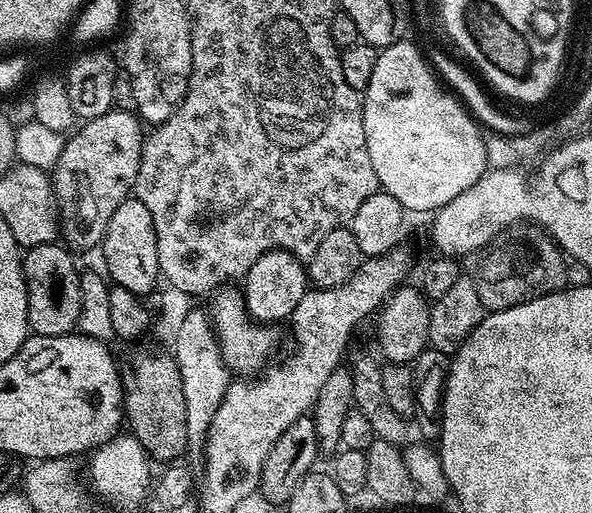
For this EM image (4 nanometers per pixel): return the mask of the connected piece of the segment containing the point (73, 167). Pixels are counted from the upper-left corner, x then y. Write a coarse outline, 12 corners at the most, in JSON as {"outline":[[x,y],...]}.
{"outline":[[115,108],[65,138],[52,184],[78,217],[71,250],[101,246],[131,196],[144,125]]}

